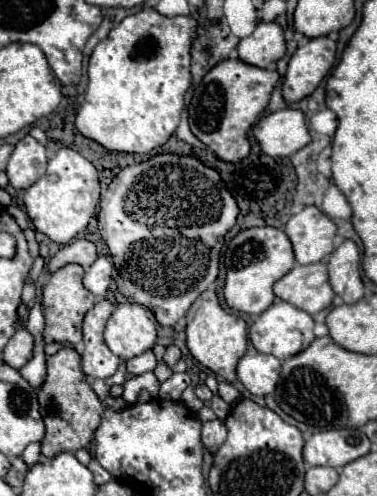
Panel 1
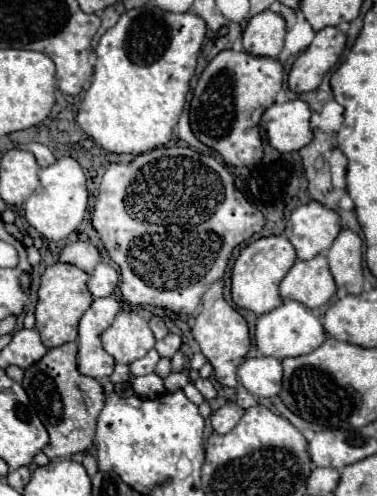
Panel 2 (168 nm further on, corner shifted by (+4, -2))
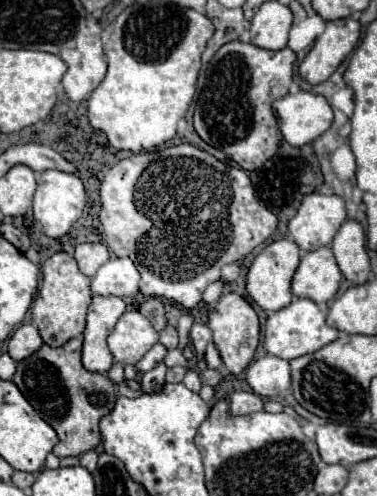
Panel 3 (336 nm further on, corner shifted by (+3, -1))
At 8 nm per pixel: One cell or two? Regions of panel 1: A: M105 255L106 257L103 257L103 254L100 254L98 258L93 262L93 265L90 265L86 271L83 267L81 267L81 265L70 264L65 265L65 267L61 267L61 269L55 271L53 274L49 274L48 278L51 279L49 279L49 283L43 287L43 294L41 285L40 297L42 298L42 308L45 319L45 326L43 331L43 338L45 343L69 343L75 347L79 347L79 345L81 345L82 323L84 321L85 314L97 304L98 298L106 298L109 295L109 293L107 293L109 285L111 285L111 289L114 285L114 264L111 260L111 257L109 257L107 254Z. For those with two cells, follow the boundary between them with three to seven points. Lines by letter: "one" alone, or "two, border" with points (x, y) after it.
A: two, border (85, 271), (81, 282), (97, 298)

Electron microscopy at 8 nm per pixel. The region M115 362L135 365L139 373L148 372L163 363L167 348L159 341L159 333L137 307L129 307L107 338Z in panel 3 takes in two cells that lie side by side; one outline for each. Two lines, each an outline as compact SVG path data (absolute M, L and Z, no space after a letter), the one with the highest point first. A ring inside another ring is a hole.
M129 307L107 338L115 362L135 365L159 341L159 333L137 307Z
M160 341L154 344L150 348L149 352L143 358L135 364L135 368L139 370L139 373L148 372L155 368L159 363L163 363L164 357L166 357L167 348L161 344Z

